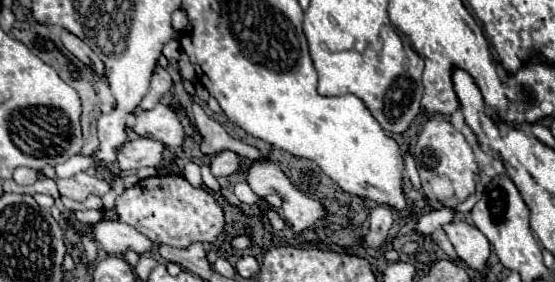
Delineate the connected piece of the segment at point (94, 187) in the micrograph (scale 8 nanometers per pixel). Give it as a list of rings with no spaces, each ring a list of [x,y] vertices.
[[[78,173],[70,179],[58,179],[60,195],[66,195],[74,201],[86,201],[90,195],[104,195],[110,191],[110,183],[102,177],[94,177],[88,173]]]

